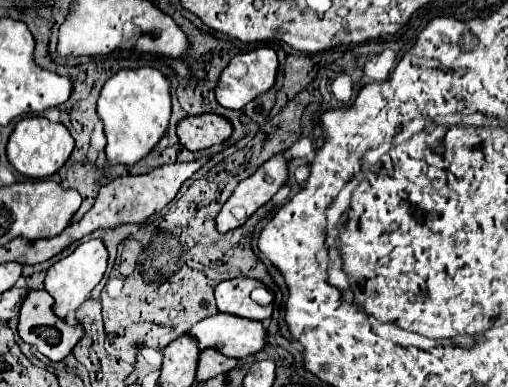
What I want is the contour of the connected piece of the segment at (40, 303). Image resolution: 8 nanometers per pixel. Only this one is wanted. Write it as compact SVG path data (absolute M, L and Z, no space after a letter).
M28 291L22 309L20 309L20 323L18 323L18 335L24 343L36 347L42 355L46 355L50 361L62 361L66 355L72 353L78 339L82 337L82 327L70 327L64 319L60 319L54 313L54 299L46 291Z

